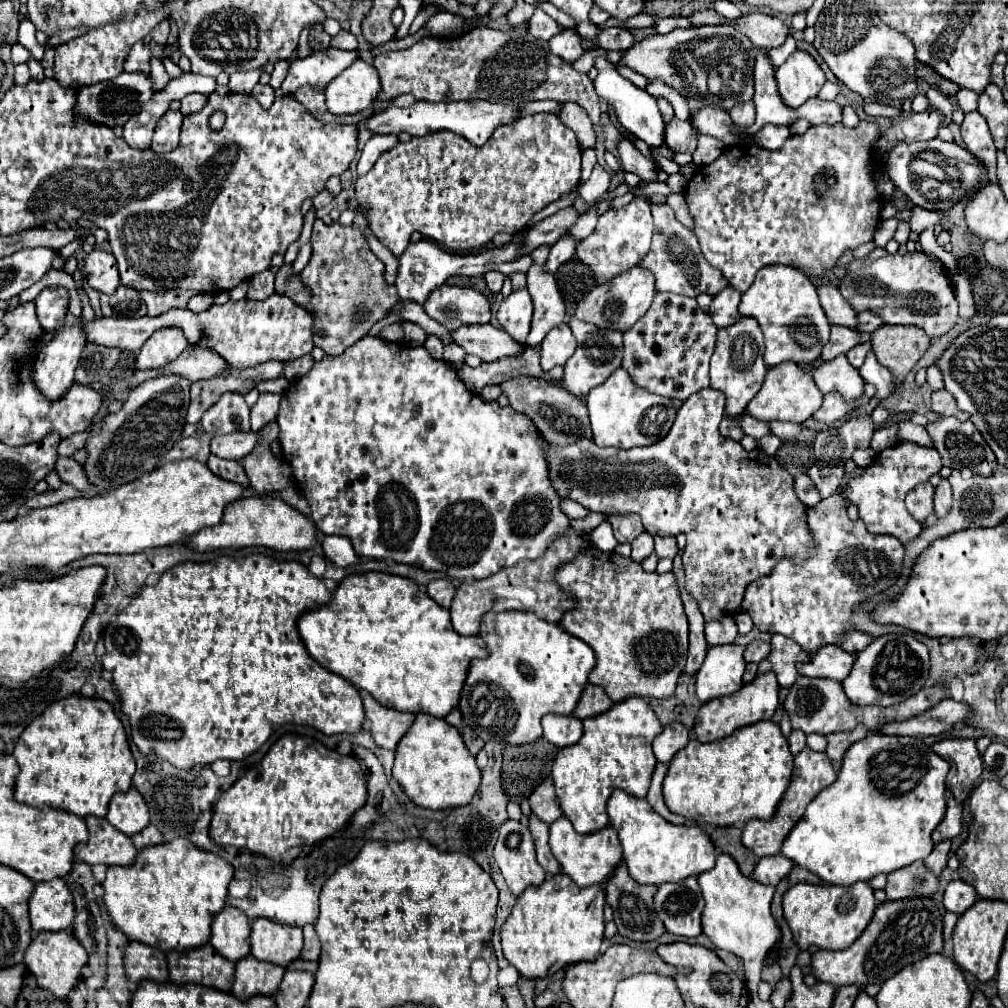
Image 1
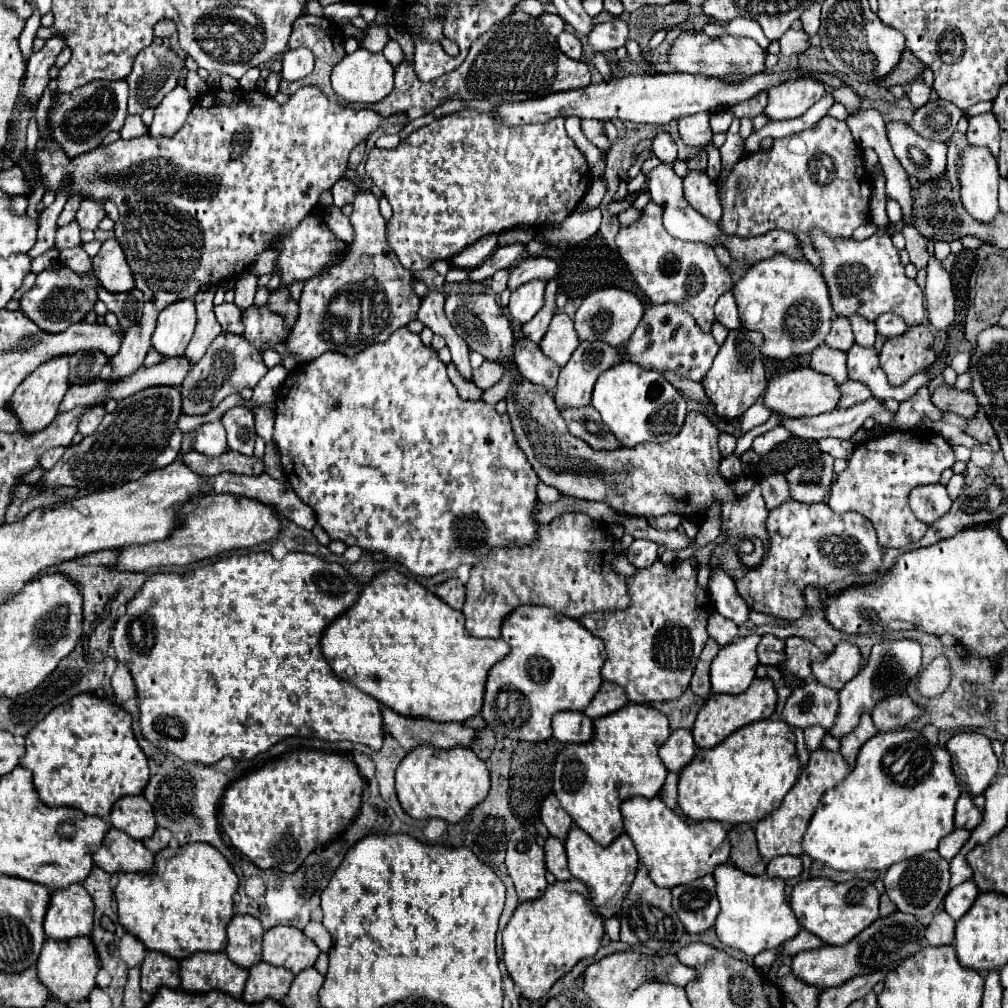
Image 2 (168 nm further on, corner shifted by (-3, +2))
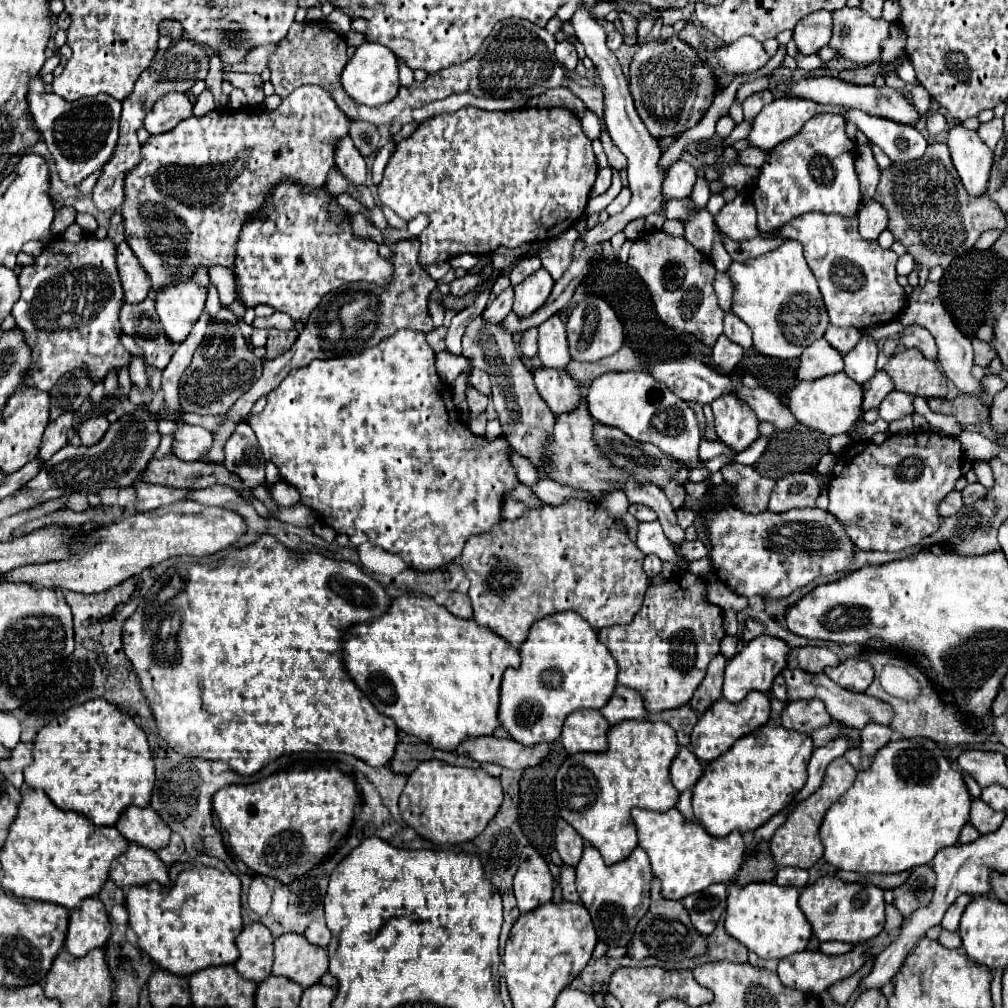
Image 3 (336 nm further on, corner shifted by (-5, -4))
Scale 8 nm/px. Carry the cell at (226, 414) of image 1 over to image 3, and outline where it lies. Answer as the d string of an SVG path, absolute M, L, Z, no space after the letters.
M239 423L225 445L225 467L235 473L245 487L255 489L265 485L265 463L255 433L247 423Z

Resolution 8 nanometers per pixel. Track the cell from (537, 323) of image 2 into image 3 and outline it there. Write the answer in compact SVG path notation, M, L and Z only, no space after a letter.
M531 329L531 331L525 331L523 333L523 339L519 343L519 351L521 351L521 357L525 359L533 359L537 355L537 335L535 335L537 329Z

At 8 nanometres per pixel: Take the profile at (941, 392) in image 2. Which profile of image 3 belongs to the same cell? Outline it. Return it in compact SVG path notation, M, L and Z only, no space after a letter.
M959 395L957 399L927 399L931 411L953 415L963 425L977 425L989 419L989 407L979 403L979 399L967 399L967 395Z

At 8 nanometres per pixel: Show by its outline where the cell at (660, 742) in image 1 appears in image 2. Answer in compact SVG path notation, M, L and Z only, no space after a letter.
M677 729L659 747L659 757L669 771L681 771L695 755L695 743L689 729Z

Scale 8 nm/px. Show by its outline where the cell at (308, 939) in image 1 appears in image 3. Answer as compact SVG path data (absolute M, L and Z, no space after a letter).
M313 921L313 923L309 923L309 927L307 927L307 931L303 933L305 937L307 937L307 941L309 943L313 943L313 945L319 945L319 947L327 947L329 945L329 941L331 941L331 933L329 933L329 929L327 929L327 925L323 923L323 921Z

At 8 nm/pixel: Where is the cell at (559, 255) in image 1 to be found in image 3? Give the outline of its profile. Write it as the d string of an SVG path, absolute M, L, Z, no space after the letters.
M513 287L505 289L501 295L495 297L493 303L489 303L489 305L485 307L485 311L483 311L483 319L485 319L487 323L497 325L497 323L501 323L501 321L507 317L511 305L513 305Z

